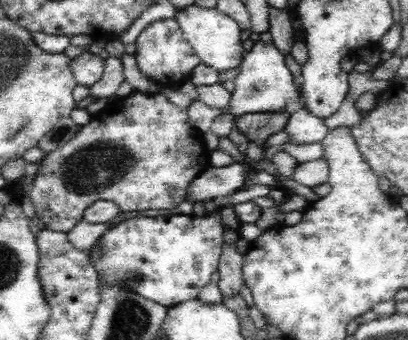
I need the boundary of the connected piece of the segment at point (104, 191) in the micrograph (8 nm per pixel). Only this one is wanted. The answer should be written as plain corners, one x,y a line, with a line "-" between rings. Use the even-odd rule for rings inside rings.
133,92
127,97
123,97
122,99
117,98
112,102
108,102
103,110
91,116
91,120
80,128
73,140
69,140
64,146
51,152
45,156
45,160
41,161
40,168
37,170
37,173
34,174
33,181
30,184
30,192
28,193
29,199
31,199
31,205
35,207
36,217
45,223
45,228
53,229
55,232
66,233
67,231
71,231
77,223
83,220
85,210
91,207
93,203
96,203
97,200
113,201
123,212
175,208
188,196
187,192
192,180
195,179
200,172
203,172
210,166
210,151
205,148
202,135
203,134
188,122
186,111
180,109
176,104
173,104
163,93

